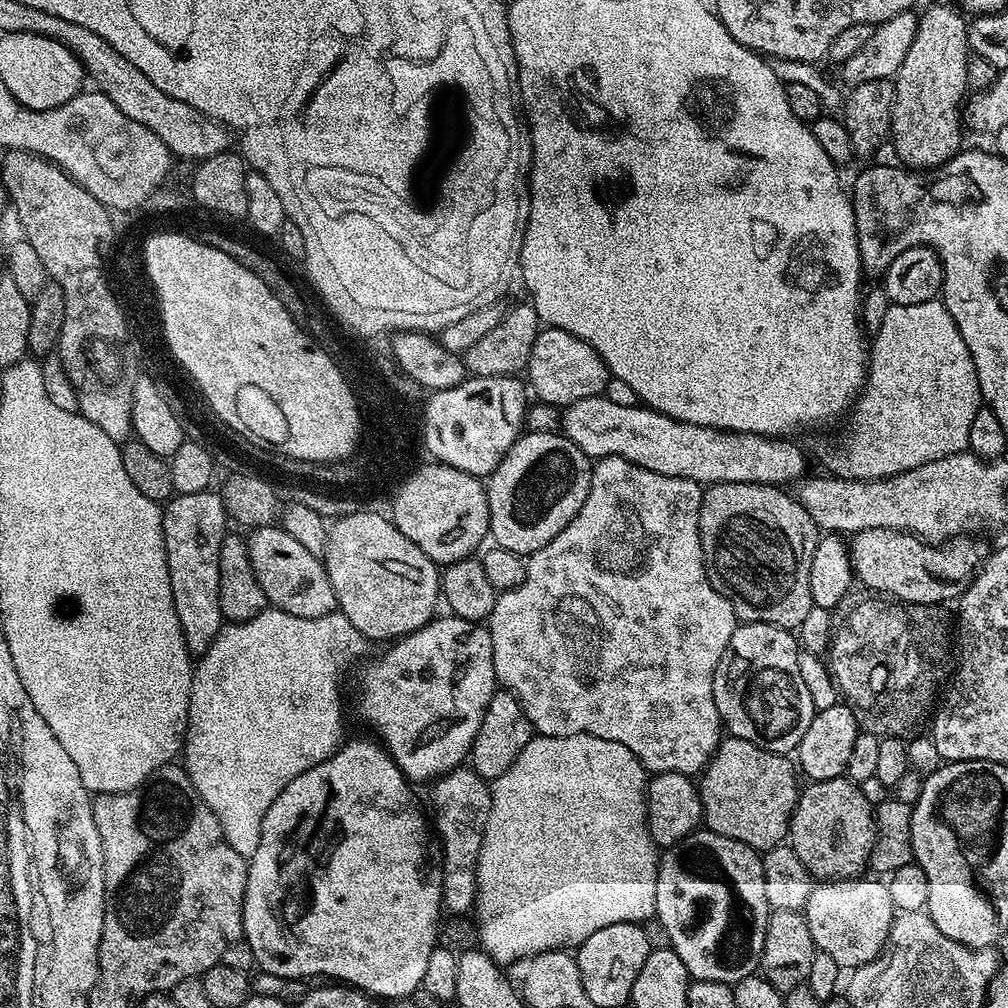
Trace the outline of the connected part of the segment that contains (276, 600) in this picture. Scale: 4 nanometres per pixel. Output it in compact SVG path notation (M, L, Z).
M283 526L253 528L247 542L254 578L258 578L258 586L262 586L271 607L300 618L314 619L337 611L334 586L330 586L323 559L310 554L302 542L290 538Z

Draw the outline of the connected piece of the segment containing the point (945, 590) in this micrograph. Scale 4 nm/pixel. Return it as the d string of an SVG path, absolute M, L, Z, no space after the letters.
M864 528L851 537L848 545L853 575L857 581L873 588L873 593L906 604L940 606L943 600L955 601L967 590L968 581L976 575L986 556L986 548L976 538L952 538L937 546L921 540L911 532L899 532L896 528Z

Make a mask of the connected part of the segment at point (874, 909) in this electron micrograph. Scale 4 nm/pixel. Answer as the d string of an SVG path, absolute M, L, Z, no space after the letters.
M864 878L817 883L802 913L817 949L830 954L841 970L855 970L879 956L887 945L892 922L898 915L883 879L860 879Z

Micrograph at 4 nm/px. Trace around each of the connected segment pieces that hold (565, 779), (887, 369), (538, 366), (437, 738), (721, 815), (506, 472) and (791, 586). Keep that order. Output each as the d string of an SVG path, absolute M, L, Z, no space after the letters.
M574 734L573 736L533 735L526 746L522 746L522 754L514 758L510 770L498 779L491 781L492 806L487 809L484 818L484 837L480 843L480 853L476 859L476 899L474 901L474 924L478 929L478 944L488 956L501 966L507 966L517 960L523 962L539 952L555 952L557 950L575 949L594 930L602 930L602 926L614 926L618 922L635 924L652 920L656 914L656 887L658 886L658 870L660 861L658 849L650 838L648 829L648 781L645 768L638 758L622 746L622 742L610 742L606 738L594 738L590 734Z
M937 298L926 302L914 302L910 306L890 304L882 326L870 340L870 355L868 358L868 378L864 381L860 395L856 397L854 407L847 413L848 425L844 428L844 437L832 448L828 456L828 464L837 477L846 480L885 480L891 476L902 474L906 470L914 470L918 466L926 466L926 462L934 462L938 458L946 458L950 454L958 454L968 448L970 425L974 422L974 414L982 407L982 397L978 386L978 374L974 370L974 358L970 358L970 350L966 350L966 342L962 342L962 334L950 314L946 310L943 299Z
M541 327L534 342L534 350L530 350L526 369L531 395L539 403L552 404L563 410L569 404L582 402L582 398L601 395L609 379L610 373L604 359L585 340L566 330Z
M451 614L442 616L409 636L401 636L389 647L392 649L385 656L365 666L364 677L360 680L360 716L373 728L371 731L392 755L409 782L435 781L445 772L465 763L472 751L472 739L478 734L478 726L482 726L482 714L498 688L492 639L487 627L475 620L463 620Z
M725 735L698 780L700 804L704 807L702 820L707 831L734 838L761 854L785 843L796 809L796 776L797 765L787 755Z
M525 431L521 434L486 480L490 510L488 527L491 539L496 539L493 540L495 547L505 548L527 558L532 553L542 550L546 542L558 538L558 534L562 534L562 530L570 526L578 510L582 510L582 502L586 502L586 494L592 481L592 465L590 457L578 450L578 446L574 446L574 442L570 442L567 436L560 432L534 434Z
M714 484L704 488L700 503L700 541L708 581L732 603L741 621L799 629L814 607L810 594L810 562L818 539L814 518L791 491L775 484Z

